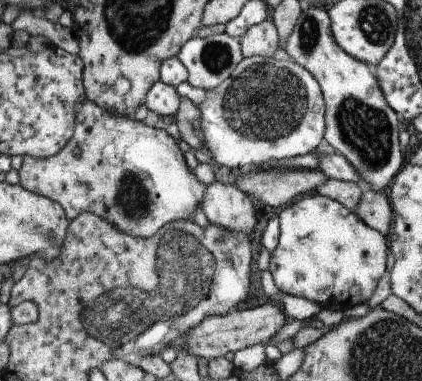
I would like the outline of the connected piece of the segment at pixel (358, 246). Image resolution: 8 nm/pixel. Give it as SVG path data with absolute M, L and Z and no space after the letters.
M308 196L300 198L298 202L286 206L280 216L280 236L278 236L278 248L270 256L268 272L274 278L274 284L282 294L290 294L296 298L310 300L314 304L320 304L322 308L338 308L346 310L354 304L368 302L372 296L378 280L382 274L386 274L386 238L378 230L364 224L356 212L348 210L340 202L324 196Z

